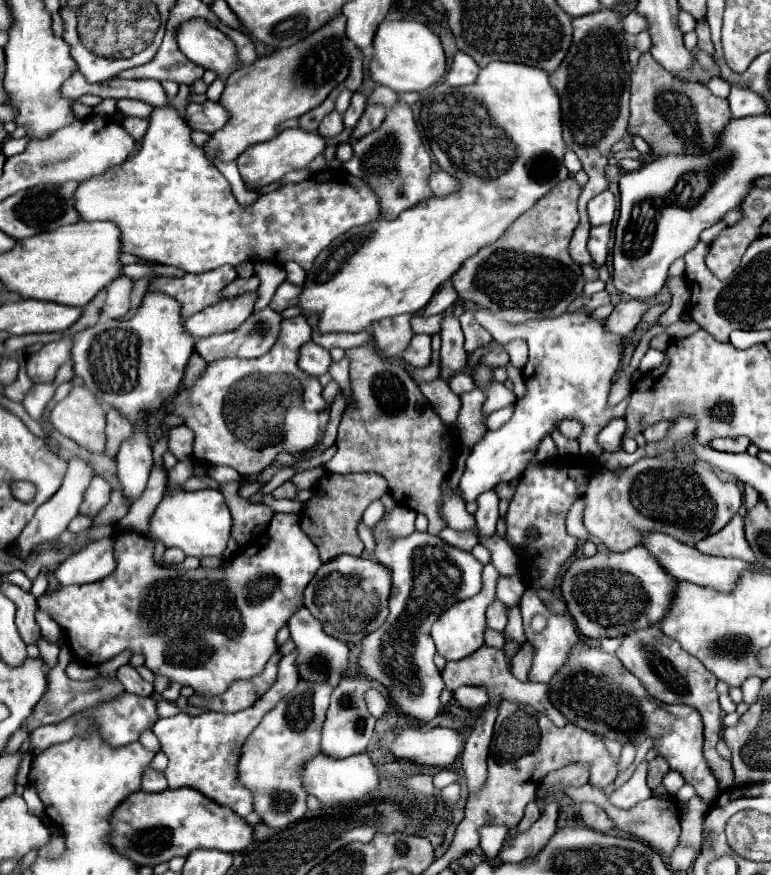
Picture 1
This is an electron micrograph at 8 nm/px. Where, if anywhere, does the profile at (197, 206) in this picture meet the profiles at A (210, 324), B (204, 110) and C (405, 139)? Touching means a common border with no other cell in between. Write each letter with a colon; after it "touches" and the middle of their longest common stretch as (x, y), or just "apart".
A: apart
B: touches (188, 124)
C: touches (364, 181)

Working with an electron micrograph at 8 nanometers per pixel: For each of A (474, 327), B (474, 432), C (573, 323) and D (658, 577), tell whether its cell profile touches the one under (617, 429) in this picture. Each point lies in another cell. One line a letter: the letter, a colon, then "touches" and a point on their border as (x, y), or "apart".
A: apart
B: apart
C: touches (598, 432)
D: apart

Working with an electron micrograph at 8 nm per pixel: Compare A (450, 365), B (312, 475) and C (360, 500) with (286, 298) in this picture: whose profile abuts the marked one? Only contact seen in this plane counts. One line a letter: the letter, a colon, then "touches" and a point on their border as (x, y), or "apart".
A: apart
B: apart
C: apart

